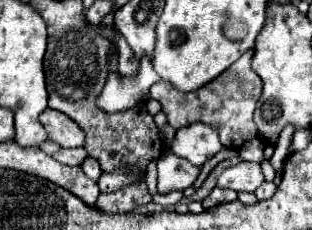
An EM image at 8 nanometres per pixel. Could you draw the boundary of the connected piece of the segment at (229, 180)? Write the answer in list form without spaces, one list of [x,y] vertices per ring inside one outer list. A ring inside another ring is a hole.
[[[240,162],[236,166],[226,168],[218,178],[218,188],[230,188],[236,192],[254,192],[264,182],[264,174],[260,164],[256,162]]]

